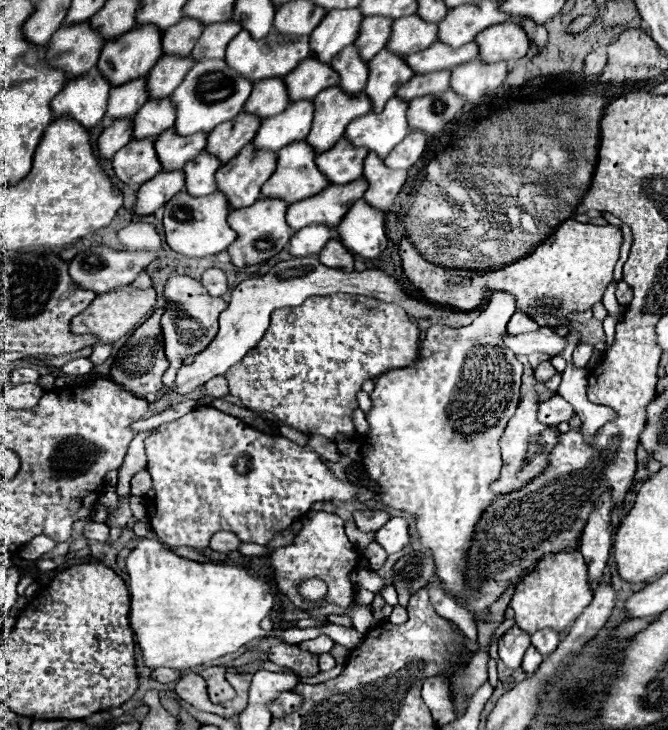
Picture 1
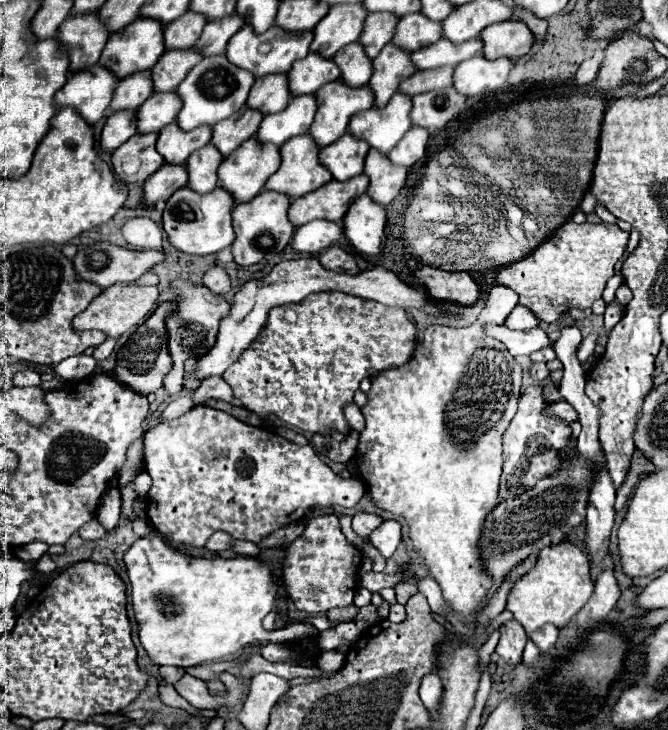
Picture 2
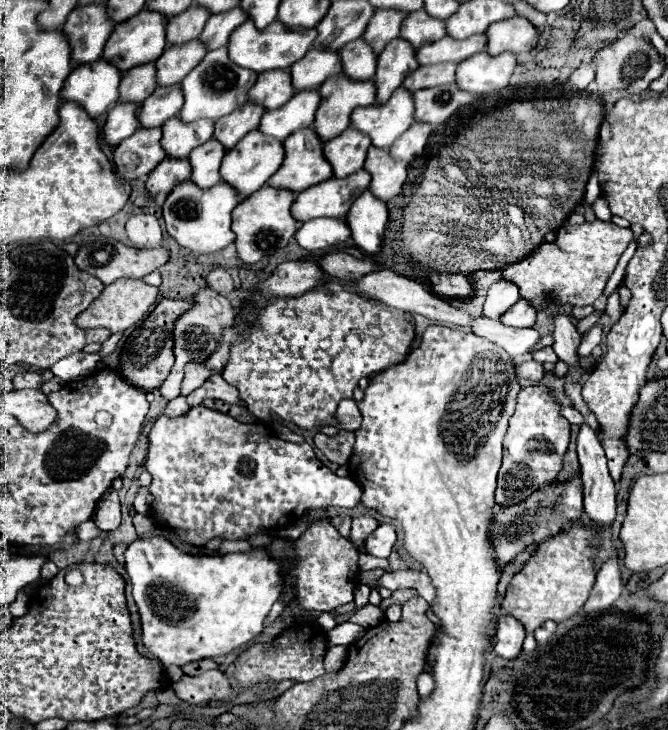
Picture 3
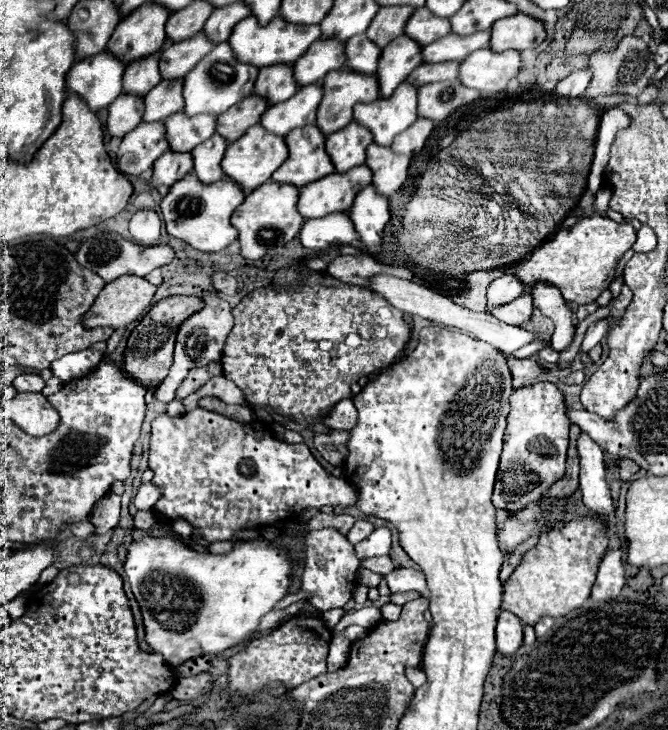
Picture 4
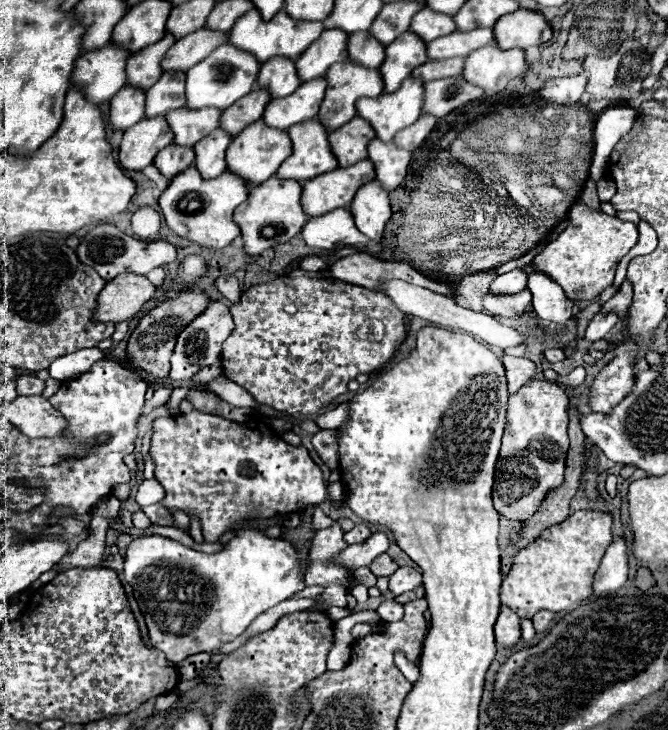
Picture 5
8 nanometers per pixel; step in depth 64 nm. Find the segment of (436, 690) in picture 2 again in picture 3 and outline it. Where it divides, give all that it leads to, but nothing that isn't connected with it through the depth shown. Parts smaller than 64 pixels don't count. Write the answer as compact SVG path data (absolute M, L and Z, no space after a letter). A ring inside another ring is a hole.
M428 672L418 676L418 692L422 698L428 698L434 692L434 678Z

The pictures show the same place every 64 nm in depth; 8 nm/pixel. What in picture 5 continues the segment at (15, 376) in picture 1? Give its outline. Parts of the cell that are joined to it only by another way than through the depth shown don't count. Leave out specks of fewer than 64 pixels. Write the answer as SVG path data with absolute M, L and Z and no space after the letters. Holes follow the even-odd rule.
M18 376L16 386L20 396L38 396L44 390L44 382L36 376Z

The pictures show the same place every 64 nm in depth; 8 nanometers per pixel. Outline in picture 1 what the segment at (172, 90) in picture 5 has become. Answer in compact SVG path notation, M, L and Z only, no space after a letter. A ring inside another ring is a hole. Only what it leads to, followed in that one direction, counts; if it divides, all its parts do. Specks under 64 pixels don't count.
M162 98L160 102L146 102L140 114L134 118L134 138L156 138L174 126L174 118L176 112L170 98Z

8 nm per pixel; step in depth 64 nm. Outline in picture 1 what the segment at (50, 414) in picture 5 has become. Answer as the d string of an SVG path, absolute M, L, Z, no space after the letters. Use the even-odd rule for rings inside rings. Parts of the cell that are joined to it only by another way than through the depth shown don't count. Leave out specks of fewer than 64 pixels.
M20 384L20 386L8 386L2 394L2 400L14 410L24 410L36 406L42 394L44 390L38 384Z

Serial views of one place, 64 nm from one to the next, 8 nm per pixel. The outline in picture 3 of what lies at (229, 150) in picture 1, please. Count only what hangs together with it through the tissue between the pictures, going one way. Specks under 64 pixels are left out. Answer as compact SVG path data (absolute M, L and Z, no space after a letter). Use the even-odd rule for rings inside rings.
M246 102L240 106L240 110L234 110L228 114L228 118L220 118L216 122L214 138L224 146L224 150L232 150L248 132L256 130L260 124L264 110L260 106L252 106L252 102Z

